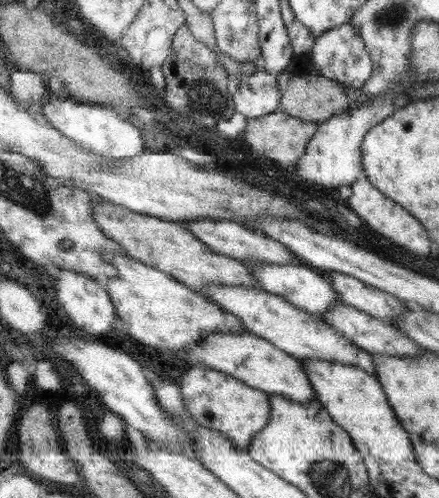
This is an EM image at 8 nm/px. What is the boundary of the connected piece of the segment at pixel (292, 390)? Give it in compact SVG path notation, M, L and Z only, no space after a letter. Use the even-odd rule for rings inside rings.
M219 332L206 337L199 346L191 346L184 352L187 354L187 363L194 367L197 361L203 361L205 368L215 369L229 374L235 379L243 381L243 384L251 388L295 401L299 404L309 404L316 400L315 391L311 383L307 382L307 375L299 359L279 350L273 344L253 336L247 332Z

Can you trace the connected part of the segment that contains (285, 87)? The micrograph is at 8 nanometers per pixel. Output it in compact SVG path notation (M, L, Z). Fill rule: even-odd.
M308 53L293 56L291 64L276 76L276 82L279 96L281 96L279 110L289 116L303 119L307 123L323 122L335 113L342 113L347 111L349 107L355 107L357 103L373 99L373 96L363 96L359 89L353 90L353 87L342 85L335 79L321 76L315 69L313 62L311 62Z

